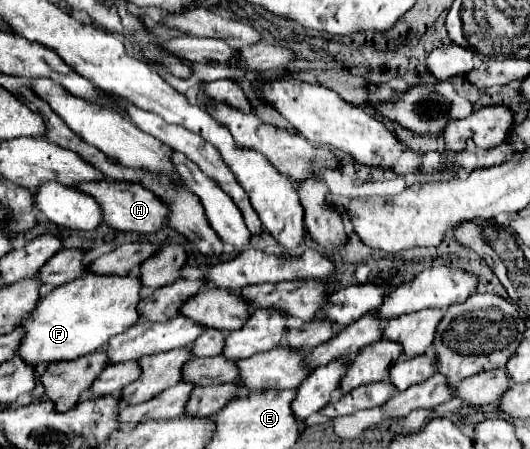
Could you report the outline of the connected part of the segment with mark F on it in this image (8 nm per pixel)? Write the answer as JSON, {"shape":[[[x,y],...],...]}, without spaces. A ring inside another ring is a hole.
{"shape":[[[82,275],[62,287],[52,289],[46,297],[38,301],[32,315],[20,321],[24,335],[16,349],[16,355],[28,365],[52,363],[52,361],[74,361],[78,357],[90,355],[106,343],[106,339],[126,331],[138,323],[140,315],[136,305],[140,301],[138,277],[102,277],[102,275]]]}

